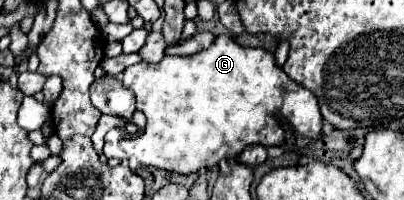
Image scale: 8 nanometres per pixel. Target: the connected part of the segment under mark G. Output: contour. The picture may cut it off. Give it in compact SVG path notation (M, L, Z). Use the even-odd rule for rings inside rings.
M221 34L221 36L215 36L215 42L207 48L207 50L201 50L193 56L165 56L159 64L147 64L147 62L139 62L139 64L133 64L129 68L125 68L123 72L123 84L127 88L131 88L137 96L137 110L141 110L145 116L147 116L147 128L145 128L145 134L141 134L139 138L126 139L120 137L120 129L113 128L105 135L105 143L103 152L107 158L121 158L121 160L127 160L127 158L137 158L141 164L145 166L157 166L157 168L165 168L169 172L179 172L179 174L195 174L195 172L201 172L203 168L211 168L211 166L217 166L219 160L227 158L237 158L241 154L241 150L249 144L261 144L261 146L281 146L285 142L285 132L279 124L279 118L283 116L295 132L303 134L305 138L319 138L321 134L321 112L319 112L319 106L317 106L317 100L315 100L315 94L309 92L307 88L299 86L297 82L293 82L277 64L275 64L275 58L271 52L263 52L261 48L243 48L239 46L229 34Z

